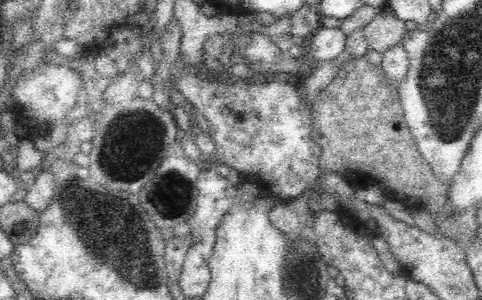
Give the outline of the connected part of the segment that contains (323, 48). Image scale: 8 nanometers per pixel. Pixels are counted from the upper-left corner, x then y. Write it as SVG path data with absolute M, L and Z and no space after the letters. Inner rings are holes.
M322 27L313 33L306 60L311 63L328 63L344 56L346 35L341 28Z

